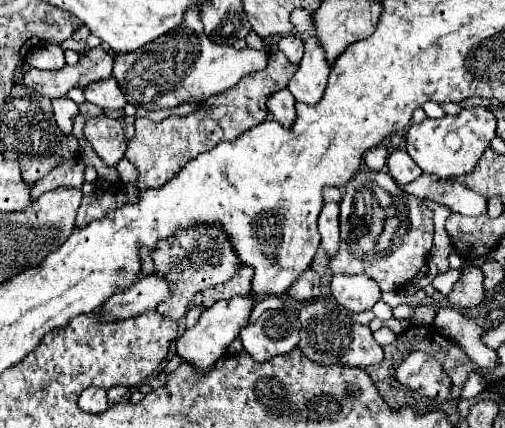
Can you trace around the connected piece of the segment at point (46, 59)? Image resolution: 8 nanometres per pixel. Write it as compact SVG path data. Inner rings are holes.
M40 44L36 46L26 62L32 66L32 68L38 68L38 70L58 70L62 68L66 62L64 62L64 50L56 44Z

